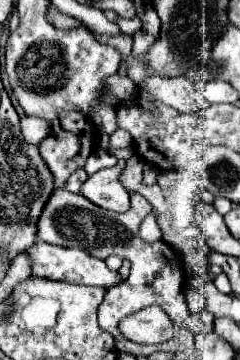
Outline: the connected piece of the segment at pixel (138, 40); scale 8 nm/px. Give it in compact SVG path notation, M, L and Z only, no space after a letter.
M139 30L139 32L133 34L133 50L131 50L131 54L133 54L135 58L143 60L151 44L153 44L153 38L151 38L149 34L145 34L143 30Z

